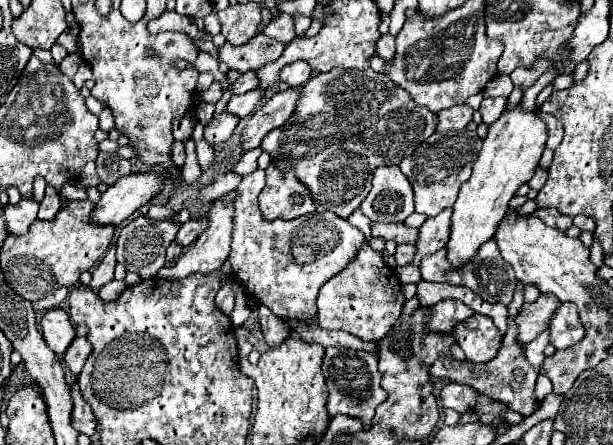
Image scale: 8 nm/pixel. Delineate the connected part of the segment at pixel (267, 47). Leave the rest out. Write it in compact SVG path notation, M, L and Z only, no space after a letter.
M266 34L254 36L246 46L232 46L226 42L220 48L220 60L228 64L228 68L236 68L238 72L248 72L248 70L260 70L272 60L278 60L282 56L282 50L288 44L274 42Z

